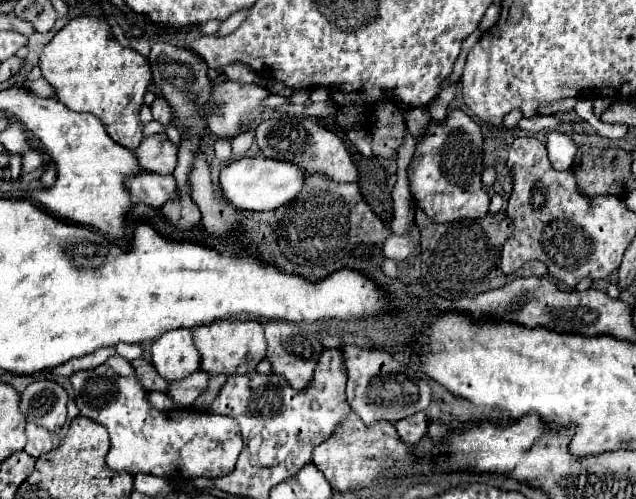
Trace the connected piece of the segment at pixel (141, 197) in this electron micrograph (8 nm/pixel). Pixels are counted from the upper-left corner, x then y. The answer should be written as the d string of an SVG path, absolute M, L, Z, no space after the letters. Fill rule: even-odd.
M140 173L126 183L136 201L152 205L154 209L162 209L168 199L176 197L176 181L172 175Z

